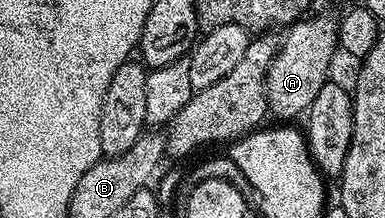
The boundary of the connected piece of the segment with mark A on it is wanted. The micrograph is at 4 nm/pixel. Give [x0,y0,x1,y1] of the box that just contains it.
[265,16,338,122]

